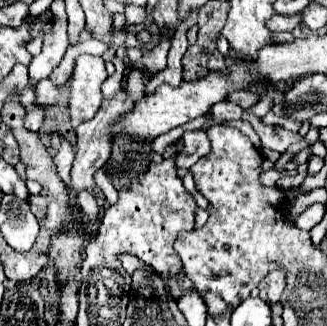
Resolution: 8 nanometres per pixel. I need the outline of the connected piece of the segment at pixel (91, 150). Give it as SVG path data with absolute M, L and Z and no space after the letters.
M117 93L117 97L113 101L103 101L101 111L93 119L85 121L81 127L75 129L77 131L77 147L75 147L75 161L73 161L73 169L71 169L71 185L67 185L73 205L77 205L77 193L81 189L97 188L94 175L95 171L99 171L105 165L105 161L109 159L109 153L111 153L109 135L113 129L113 121L117 121L123 113L131 111L133 109L131 105L133 105L133 101L127 93Z

